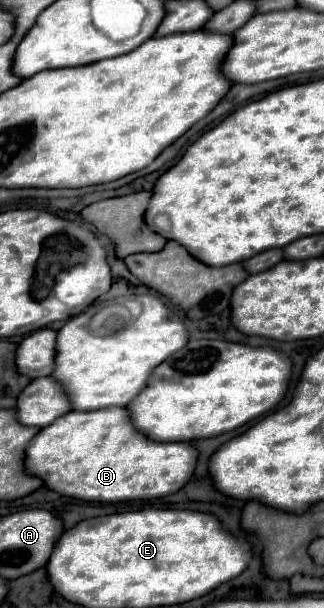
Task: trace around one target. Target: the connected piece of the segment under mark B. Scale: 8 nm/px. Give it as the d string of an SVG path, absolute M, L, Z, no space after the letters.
M121 407L97 411L69 411L55 419L51 425L39 429L25 451L25 471L43 481L43 485L59 495L83 499L91 503L121 503L137 499L157 499L179 491L191 477L197 461L197 451L189 443L149 443L143 435L135 433L127 411Z

